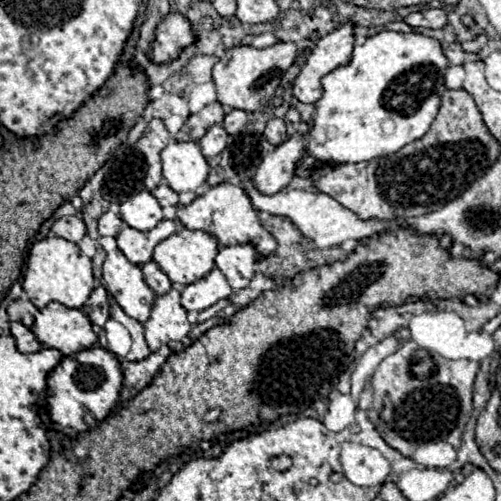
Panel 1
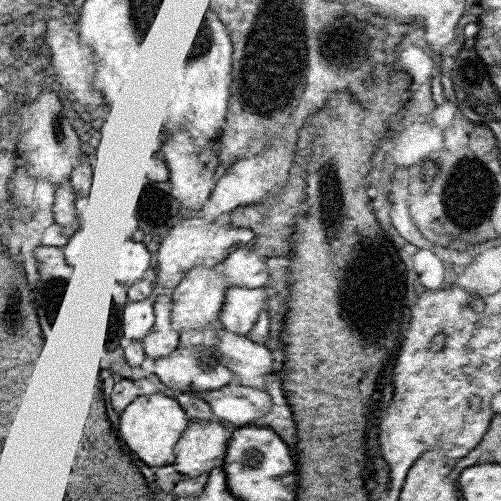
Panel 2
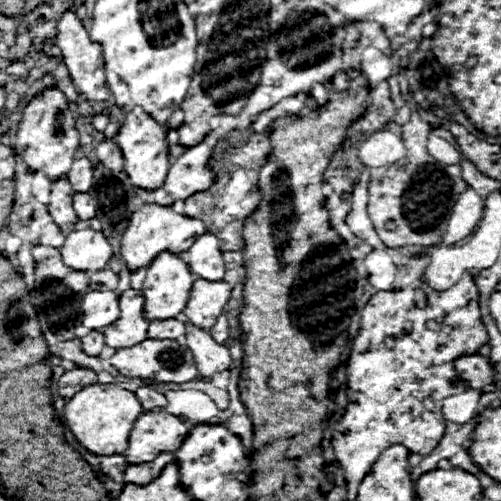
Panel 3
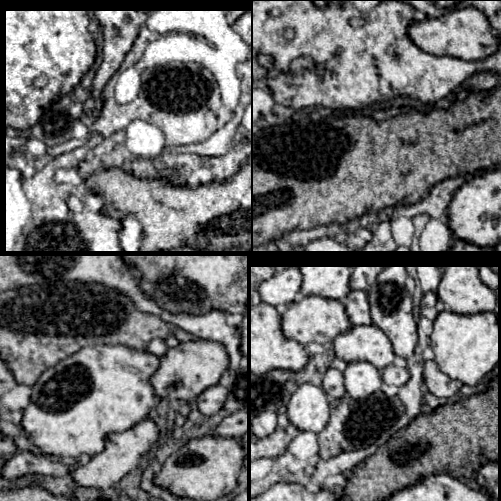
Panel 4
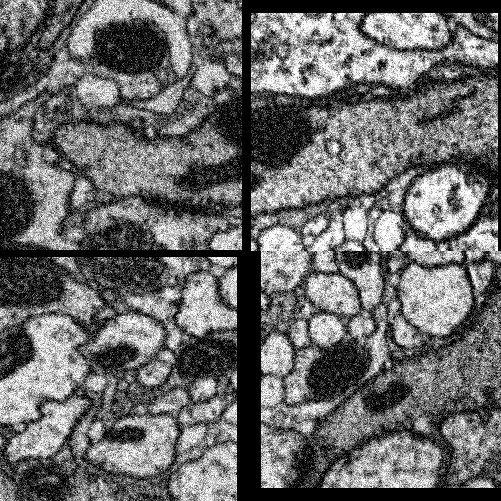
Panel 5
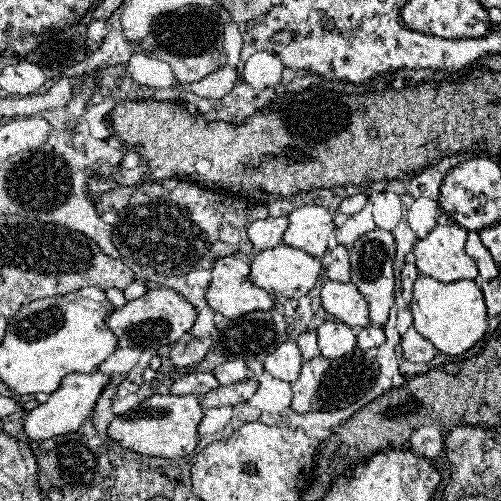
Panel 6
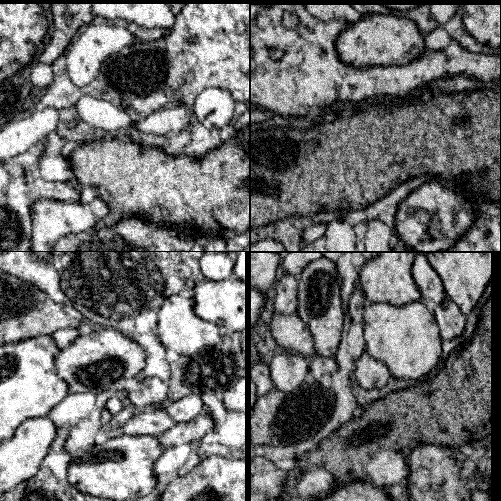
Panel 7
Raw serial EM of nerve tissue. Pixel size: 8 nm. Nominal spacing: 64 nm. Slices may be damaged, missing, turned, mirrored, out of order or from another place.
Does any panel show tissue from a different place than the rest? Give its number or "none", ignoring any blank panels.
none

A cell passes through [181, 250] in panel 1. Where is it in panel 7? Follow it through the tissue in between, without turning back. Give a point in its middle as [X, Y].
[233, 304]

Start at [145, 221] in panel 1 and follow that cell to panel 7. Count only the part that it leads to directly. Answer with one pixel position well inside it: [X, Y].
[289, 371]

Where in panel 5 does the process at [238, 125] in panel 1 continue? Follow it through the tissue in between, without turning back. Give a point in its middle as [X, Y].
[177, 399]

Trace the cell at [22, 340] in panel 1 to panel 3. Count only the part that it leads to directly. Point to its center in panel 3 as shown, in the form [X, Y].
[140, 475]

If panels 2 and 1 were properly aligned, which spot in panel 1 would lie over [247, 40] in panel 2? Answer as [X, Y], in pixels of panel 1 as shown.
[436, 144]

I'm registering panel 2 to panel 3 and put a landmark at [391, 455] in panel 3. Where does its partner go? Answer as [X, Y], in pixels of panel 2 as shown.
[435, 450]

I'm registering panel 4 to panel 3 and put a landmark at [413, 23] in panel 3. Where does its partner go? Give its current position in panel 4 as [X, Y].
[11, 152]

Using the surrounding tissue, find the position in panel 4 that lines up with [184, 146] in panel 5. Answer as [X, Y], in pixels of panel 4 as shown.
[237, 185]

